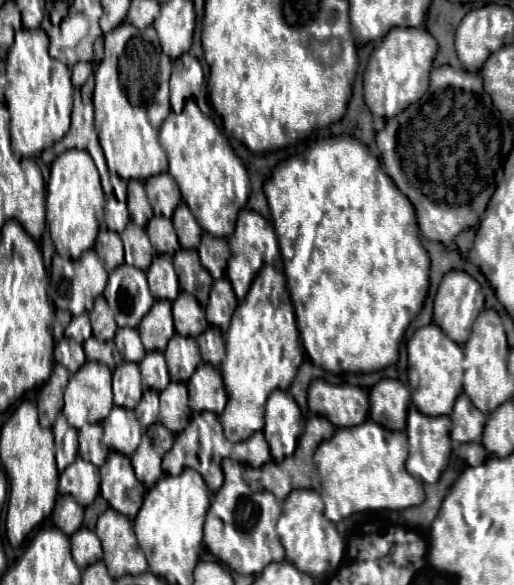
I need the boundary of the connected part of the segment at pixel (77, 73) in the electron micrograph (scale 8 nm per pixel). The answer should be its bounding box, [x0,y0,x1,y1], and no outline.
[72,63,94,87]

